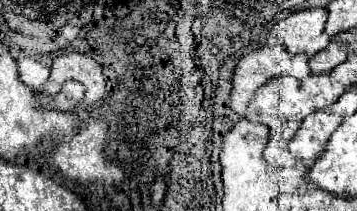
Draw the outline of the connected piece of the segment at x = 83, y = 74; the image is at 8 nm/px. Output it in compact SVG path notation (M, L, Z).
M77 52L63 54L53 60L51 76L45 82L45 86L41 88L41 92L53 96L61 90L61 86L69 78L83 84L85 89L83 102L85 104L93 104L93 100L100 99L105 94L105 80L103 80L99 62L95 62L87 54L77 54Z

